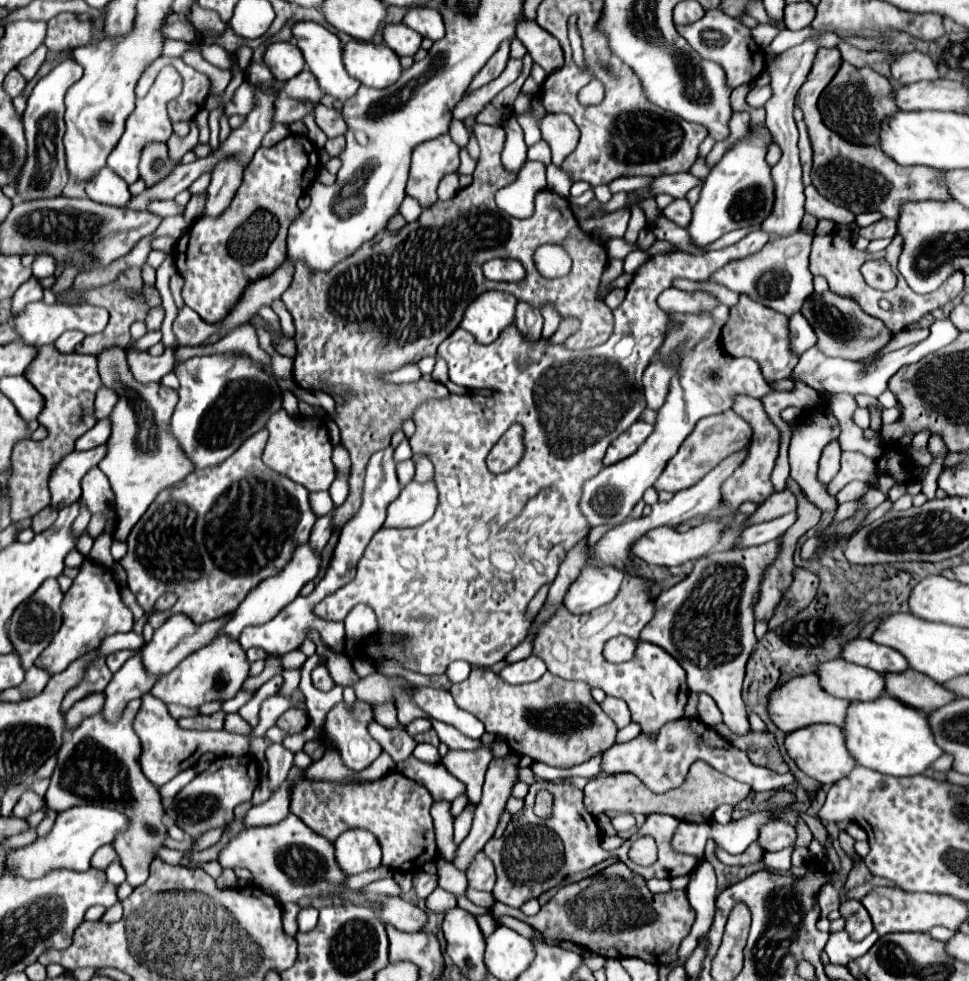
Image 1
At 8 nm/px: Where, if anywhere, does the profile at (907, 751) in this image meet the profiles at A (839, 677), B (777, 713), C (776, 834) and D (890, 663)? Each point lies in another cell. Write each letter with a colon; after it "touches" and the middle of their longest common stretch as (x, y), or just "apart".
A: touches (868, 700)
B: touches (846, 714)
C: apart
D: apart

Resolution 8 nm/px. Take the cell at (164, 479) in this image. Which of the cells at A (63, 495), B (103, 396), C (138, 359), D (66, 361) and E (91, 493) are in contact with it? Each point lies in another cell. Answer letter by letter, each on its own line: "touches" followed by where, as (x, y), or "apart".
A: touches (104, 456)
B: touches (116, 398)
C: touches (133, 373)
D: touches (98, 372)
E: touches (113, 494)

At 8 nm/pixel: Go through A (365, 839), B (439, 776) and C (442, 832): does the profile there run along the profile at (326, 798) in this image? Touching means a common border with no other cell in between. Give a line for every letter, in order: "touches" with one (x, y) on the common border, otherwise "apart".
A: touches (369, 832)
B: touches (415, 782)
C: touches (433, 828)

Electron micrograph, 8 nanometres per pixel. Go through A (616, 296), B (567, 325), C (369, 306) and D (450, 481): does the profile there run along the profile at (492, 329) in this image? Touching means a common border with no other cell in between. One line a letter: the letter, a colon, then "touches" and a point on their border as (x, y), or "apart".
A: apart
B: apart
C: touches (486, 292)
D: touches (480, 342)

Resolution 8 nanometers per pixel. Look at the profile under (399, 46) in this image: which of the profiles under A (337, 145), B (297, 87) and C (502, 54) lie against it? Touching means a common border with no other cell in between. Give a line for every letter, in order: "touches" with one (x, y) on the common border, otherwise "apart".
A: apart
B: apart
C: apart

